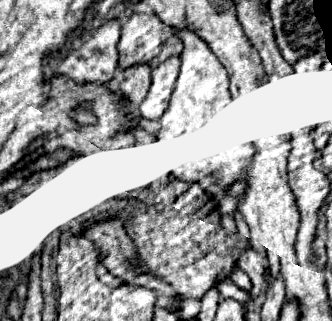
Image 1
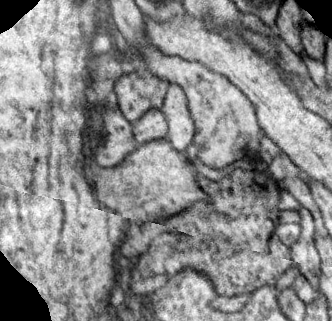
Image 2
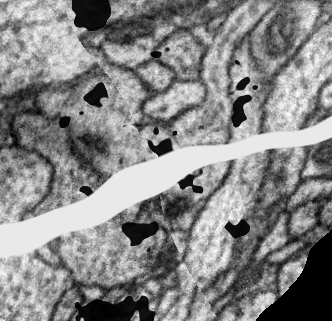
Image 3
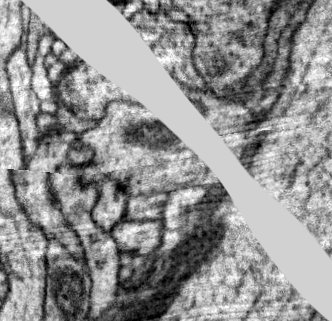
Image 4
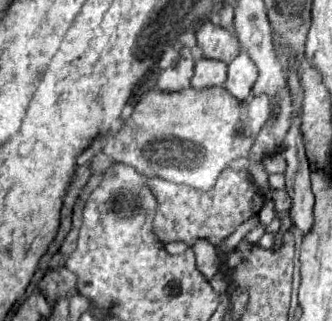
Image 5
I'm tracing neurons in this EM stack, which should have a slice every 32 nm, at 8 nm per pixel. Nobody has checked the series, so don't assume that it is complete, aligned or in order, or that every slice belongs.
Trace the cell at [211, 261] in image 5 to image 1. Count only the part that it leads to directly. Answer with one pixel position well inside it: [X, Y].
[167, 320]

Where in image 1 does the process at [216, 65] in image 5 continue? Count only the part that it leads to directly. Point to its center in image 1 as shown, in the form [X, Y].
[134, 83]

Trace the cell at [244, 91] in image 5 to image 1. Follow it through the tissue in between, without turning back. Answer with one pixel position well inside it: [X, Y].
[164, 77]

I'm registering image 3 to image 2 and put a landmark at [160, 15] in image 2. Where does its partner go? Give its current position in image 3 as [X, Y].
[260, 45]

